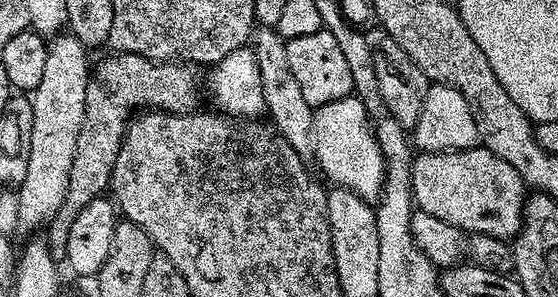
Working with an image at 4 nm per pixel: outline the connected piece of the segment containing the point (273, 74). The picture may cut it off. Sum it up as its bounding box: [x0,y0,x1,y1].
[251,28,314,155]

